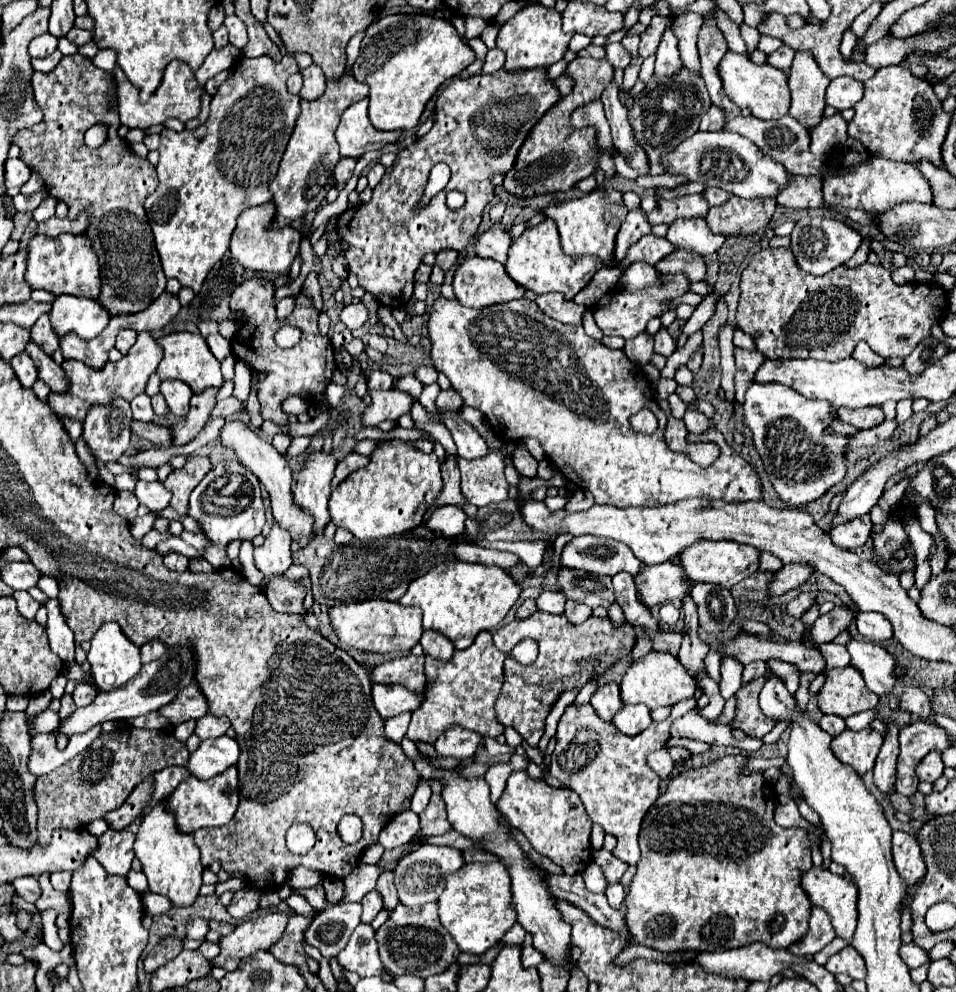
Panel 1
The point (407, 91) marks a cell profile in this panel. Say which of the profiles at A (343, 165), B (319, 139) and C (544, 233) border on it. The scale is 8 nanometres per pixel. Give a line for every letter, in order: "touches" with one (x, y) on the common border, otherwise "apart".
A: apart
B: touches (361, 82)
C: apart

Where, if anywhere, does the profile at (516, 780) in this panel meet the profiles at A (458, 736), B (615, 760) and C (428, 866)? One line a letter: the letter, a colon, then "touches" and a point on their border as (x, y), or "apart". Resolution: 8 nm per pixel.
A: apart
B: touches (581, 803)
C: apart

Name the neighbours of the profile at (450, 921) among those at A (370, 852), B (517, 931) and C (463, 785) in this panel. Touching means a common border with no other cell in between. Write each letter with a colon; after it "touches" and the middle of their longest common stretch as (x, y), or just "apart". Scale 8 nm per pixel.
A: apart
B: touches (507, 931)
C: touches (511, 889)

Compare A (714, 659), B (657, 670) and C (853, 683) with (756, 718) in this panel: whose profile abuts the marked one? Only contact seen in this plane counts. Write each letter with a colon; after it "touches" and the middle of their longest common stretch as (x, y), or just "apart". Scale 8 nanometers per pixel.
A: apart
B: apart
C: apart

